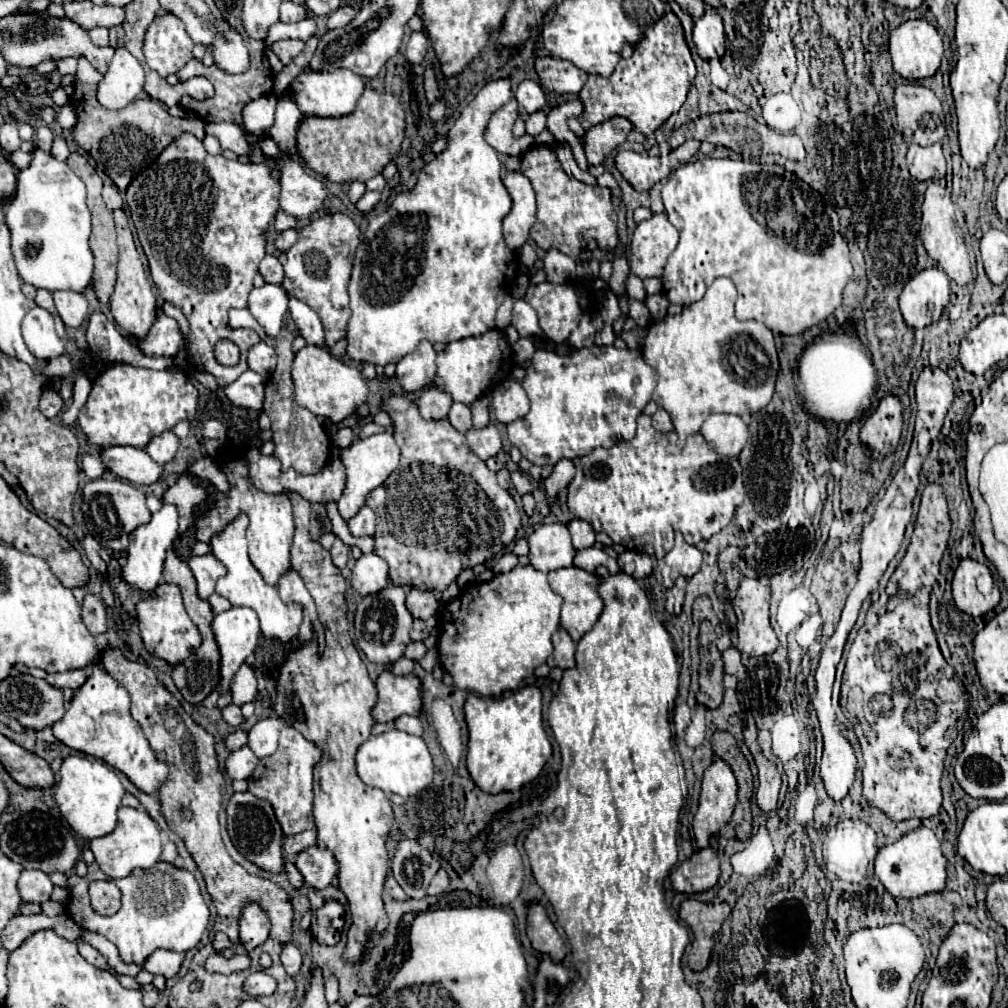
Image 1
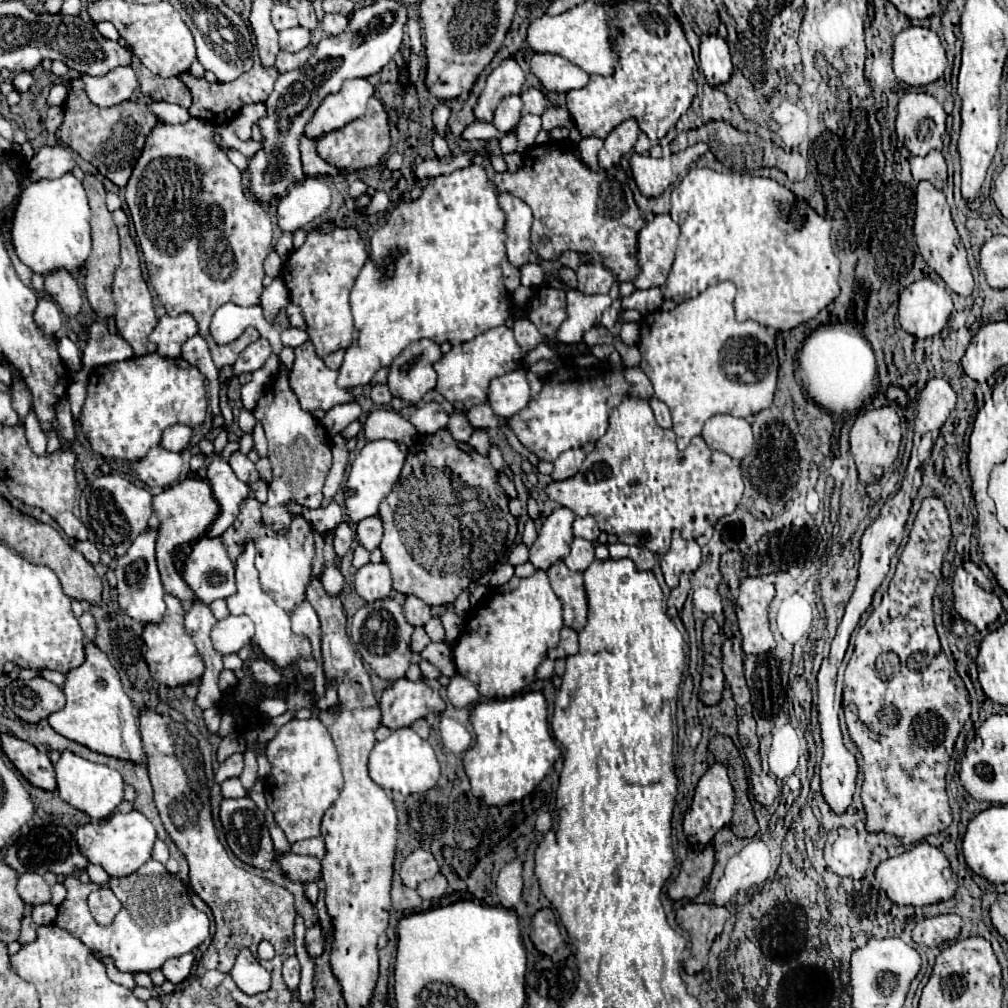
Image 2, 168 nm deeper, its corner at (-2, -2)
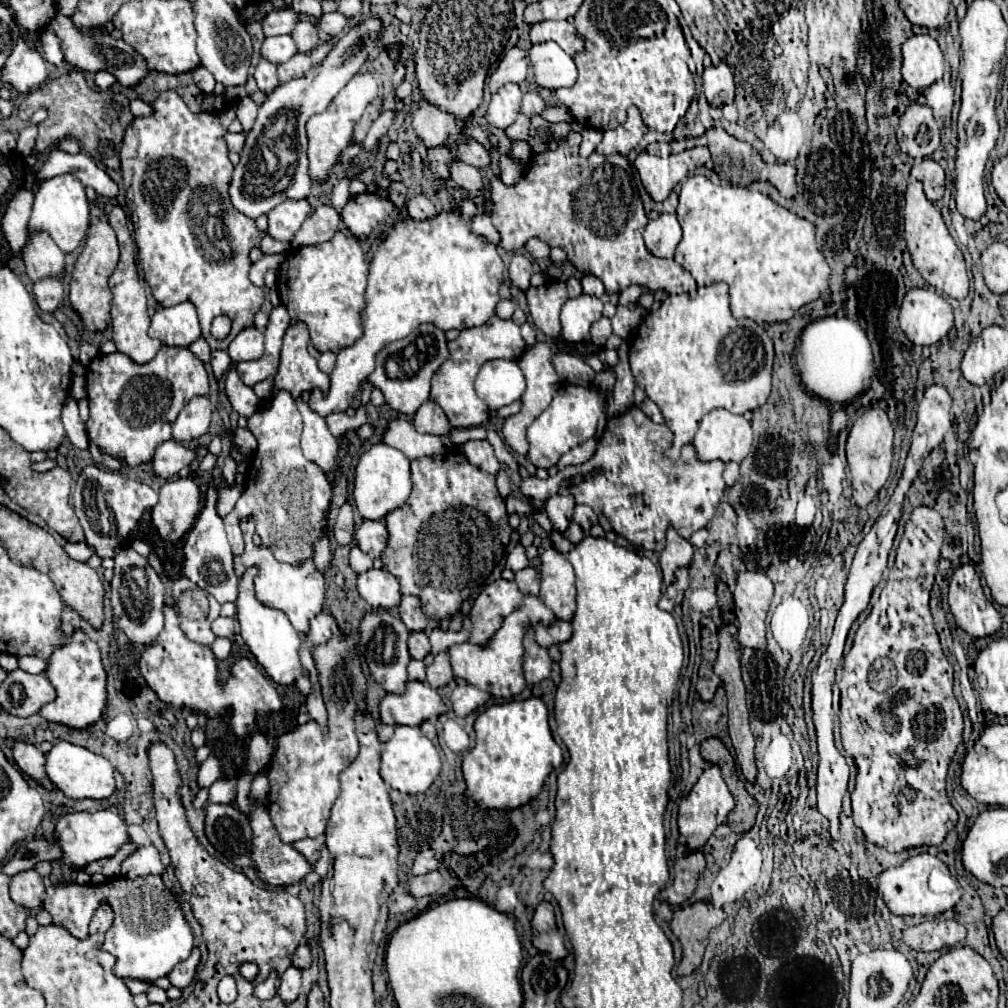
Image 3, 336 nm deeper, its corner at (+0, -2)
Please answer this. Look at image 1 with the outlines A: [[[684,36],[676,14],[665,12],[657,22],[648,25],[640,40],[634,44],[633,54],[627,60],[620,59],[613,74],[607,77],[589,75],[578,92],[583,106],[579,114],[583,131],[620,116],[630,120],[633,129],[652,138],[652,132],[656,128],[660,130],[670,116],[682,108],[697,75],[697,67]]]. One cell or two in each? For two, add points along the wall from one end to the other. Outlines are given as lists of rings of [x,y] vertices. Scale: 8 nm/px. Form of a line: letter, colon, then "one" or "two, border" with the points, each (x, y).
A: one

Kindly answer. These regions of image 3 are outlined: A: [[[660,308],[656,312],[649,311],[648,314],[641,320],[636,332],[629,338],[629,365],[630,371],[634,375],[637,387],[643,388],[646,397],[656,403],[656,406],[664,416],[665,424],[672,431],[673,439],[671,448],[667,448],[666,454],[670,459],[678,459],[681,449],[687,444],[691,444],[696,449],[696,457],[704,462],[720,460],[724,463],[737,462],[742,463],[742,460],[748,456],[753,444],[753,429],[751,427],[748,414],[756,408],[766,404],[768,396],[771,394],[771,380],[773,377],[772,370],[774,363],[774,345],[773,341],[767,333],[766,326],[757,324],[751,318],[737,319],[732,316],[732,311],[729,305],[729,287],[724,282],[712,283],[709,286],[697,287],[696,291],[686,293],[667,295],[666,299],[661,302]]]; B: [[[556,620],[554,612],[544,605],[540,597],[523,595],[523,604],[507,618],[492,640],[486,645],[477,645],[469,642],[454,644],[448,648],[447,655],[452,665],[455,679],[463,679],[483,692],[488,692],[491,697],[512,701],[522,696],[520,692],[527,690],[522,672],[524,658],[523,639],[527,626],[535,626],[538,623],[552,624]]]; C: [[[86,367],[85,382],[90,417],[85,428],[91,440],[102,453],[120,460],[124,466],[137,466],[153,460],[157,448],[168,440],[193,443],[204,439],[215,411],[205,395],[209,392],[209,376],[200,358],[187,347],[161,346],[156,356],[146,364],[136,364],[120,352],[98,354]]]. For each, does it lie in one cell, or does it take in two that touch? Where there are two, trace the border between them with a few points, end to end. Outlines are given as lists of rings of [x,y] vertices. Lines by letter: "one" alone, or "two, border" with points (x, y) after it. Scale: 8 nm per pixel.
A: two, border (745, 415), (733, 413), (723, 407), (716, 407), (710, 410), (699, 421), (692, 442)
B: one
C: two, border (204, 394), (194, 395), (181, 408), (171, 424), (172, 438)

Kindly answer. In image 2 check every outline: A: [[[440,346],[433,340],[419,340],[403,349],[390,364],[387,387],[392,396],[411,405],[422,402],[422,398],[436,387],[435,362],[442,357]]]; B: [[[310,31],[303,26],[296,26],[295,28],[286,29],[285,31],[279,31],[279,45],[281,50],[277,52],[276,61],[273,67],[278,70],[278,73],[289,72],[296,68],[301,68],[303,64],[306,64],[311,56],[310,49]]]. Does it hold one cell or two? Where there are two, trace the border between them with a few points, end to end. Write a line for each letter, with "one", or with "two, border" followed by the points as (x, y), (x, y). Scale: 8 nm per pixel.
A: one
B: two, border (309, 47), (303, 47), (292, 52), (281, 49)

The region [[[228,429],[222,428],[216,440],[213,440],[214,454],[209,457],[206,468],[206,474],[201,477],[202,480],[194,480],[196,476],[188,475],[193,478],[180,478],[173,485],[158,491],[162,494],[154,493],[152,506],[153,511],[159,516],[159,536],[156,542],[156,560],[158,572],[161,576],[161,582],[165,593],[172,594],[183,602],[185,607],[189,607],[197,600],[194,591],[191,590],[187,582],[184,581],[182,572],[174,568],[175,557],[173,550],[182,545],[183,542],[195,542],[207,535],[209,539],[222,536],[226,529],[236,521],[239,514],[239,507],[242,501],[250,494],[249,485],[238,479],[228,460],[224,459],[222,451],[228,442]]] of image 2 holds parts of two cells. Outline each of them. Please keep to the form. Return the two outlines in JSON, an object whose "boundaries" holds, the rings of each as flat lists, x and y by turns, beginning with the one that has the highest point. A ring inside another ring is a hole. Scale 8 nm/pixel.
{"boundaries":[[[222,428,216,440,213,440,214,454,209,457,204,478,209,482,214,499,219,504,220,512,206,533,209,539,222,536,226,529,236,521,242,501,250,494,249,485,238,479,228,460,224,459,222,451,228,442,228,429]],[[185,476,180,478,173,485,158,491,162,494,154,493,152,500,153,511,159,516,159,536,156,542,155,554,161,582,165,593,176,596,186,608,194,604,197,596,184,581,179,568,176,572,174,562,172,562,172,560,176,562,173,550,178,545,182,545,183,542,195,542,203,538,220,512,219,504,214,499,207,479,201,477,202,480,194,480,196,476,188,476,193,478,186,478,186,480,184,480]]]}

